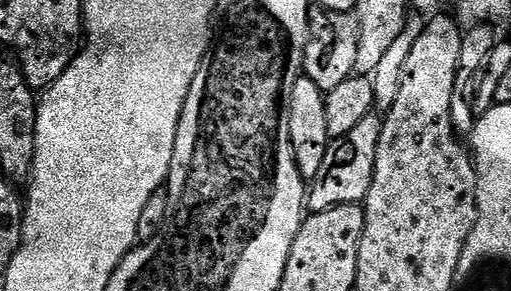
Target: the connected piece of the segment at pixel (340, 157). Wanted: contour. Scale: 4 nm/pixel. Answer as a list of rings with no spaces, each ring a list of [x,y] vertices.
[[[368,115],[355,128],[348,130],[340,142],[330,143],[324,154],[324,163],[320,166],[320,174],[316,174],[308,188],[310,212],[323,212],[332,206],[362,204],[365,201],[376,170],[376,146],[380,142],[382,121],[381,115]]]

